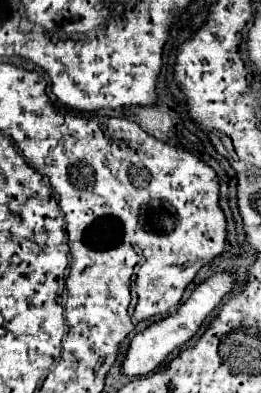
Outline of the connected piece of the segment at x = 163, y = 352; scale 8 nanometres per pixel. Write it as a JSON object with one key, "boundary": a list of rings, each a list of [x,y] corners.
{"boundary":[[[228,272],[214,274],[212,278],[208,278],[206,282],[202,282],[190,294],[190,298],[184,304],[178,306],[176,312],[168,314],[166,318],[162,318],[162,320],[150,324],[148,328],[144,328],[142,332],[138,332],[132,338],[132,342],[130,342],[128,350],[126,350],[126,356],[122,360],[122,374],[126,374],[126,376],[146,376],[152,370],[156,370],[172,350],[176,350],[178,346],[182,346],[184,342],[188,342],[198,332],[202,320],[220,304],[220,300],[228,292],[232,292],[232,288],[234,288],[234,280],[232,280],[232,276]]]}

